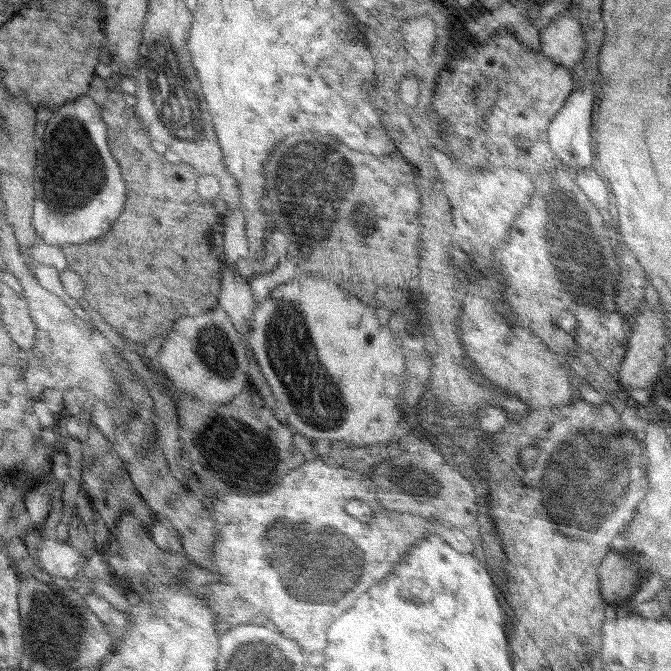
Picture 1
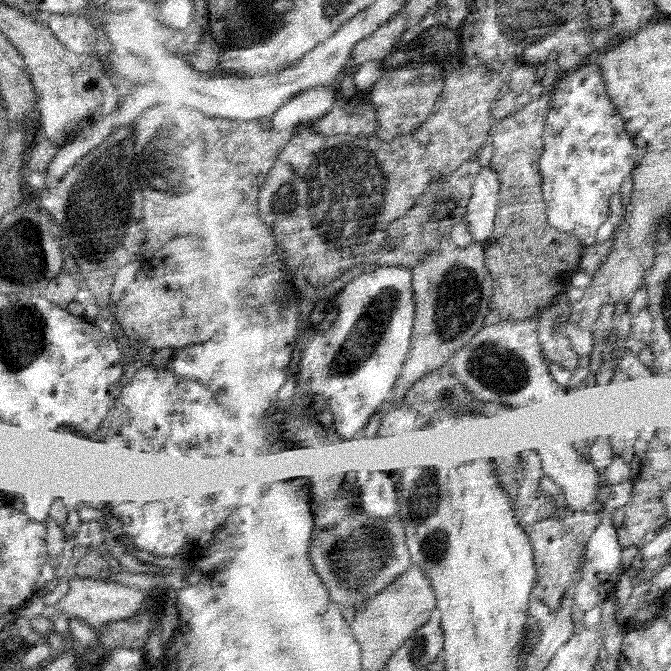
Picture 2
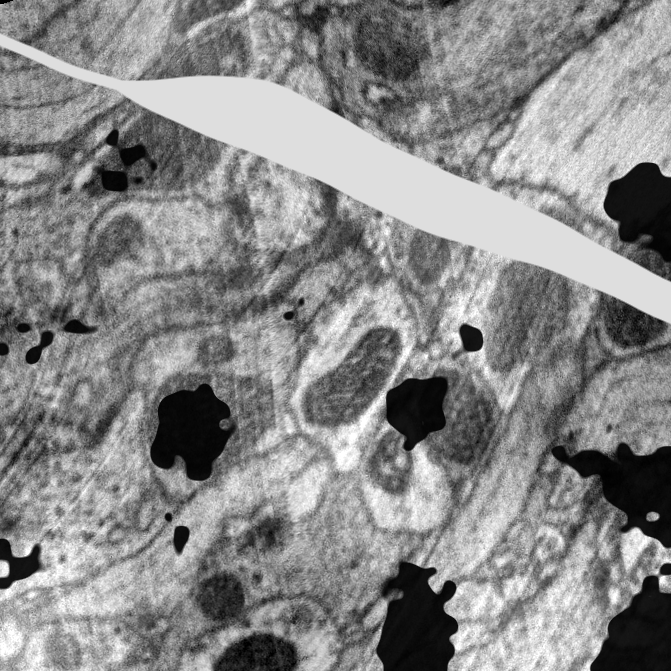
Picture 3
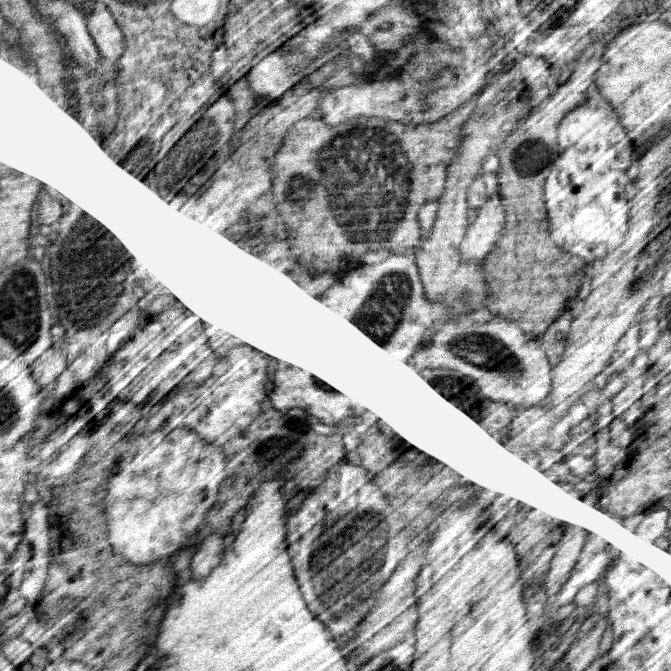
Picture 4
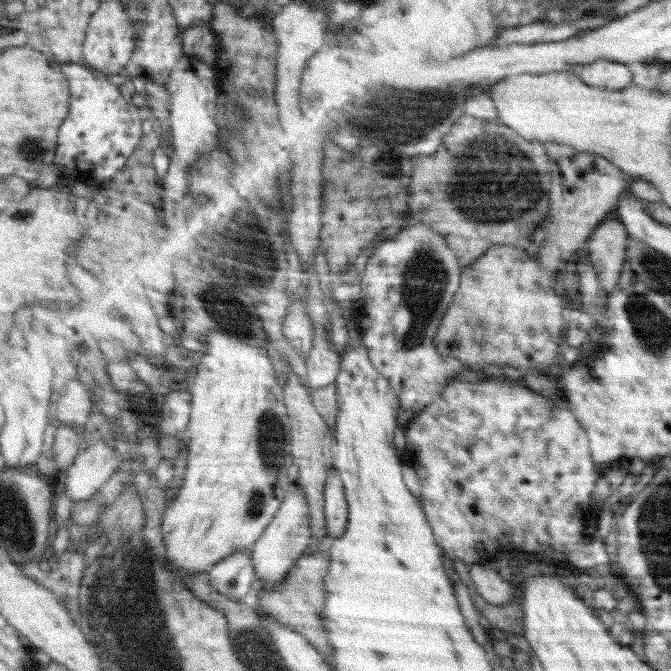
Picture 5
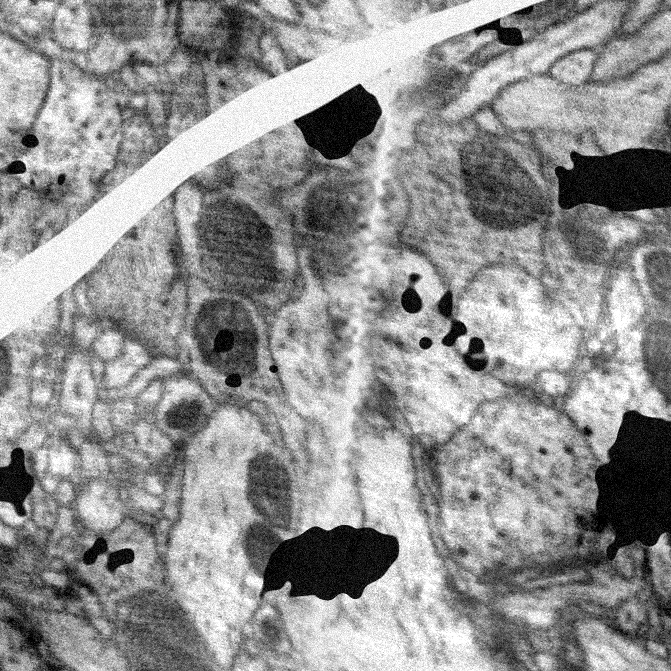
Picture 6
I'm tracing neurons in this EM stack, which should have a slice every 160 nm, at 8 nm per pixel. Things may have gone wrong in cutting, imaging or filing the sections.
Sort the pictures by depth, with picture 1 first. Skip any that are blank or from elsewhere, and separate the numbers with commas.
1, 3, 4, 2, 6, 5

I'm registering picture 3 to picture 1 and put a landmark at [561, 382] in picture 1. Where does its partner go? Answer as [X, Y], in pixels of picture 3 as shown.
[310, 66]

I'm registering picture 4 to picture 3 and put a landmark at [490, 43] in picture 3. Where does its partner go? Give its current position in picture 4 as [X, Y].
[97, 594]

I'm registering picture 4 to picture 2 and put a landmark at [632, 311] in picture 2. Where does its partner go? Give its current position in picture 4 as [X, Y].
[633, 335]

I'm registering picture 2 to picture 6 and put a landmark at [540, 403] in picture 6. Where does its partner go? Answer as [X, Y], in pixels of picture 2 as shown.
[149, 362]

